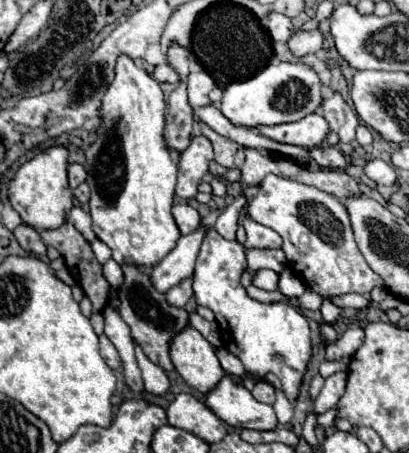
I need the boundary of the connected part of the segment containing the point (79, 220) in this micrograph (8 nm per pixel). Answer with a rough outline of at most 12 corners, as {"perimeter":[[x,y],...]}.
{"perimeter":[[72,208],[68,222],[86,238],[96,240],[90,214],[82,208]]}

